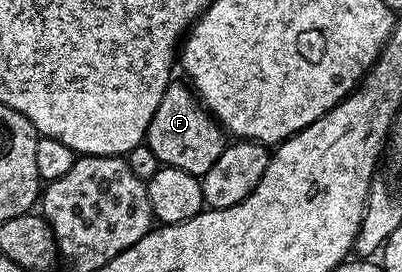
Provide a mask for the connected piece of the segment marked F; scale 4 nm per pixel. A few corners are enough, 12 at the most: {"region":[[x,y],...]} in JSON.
{"region":[[174,80],[144,145],[201,176],[228,142],[193,89]]}

